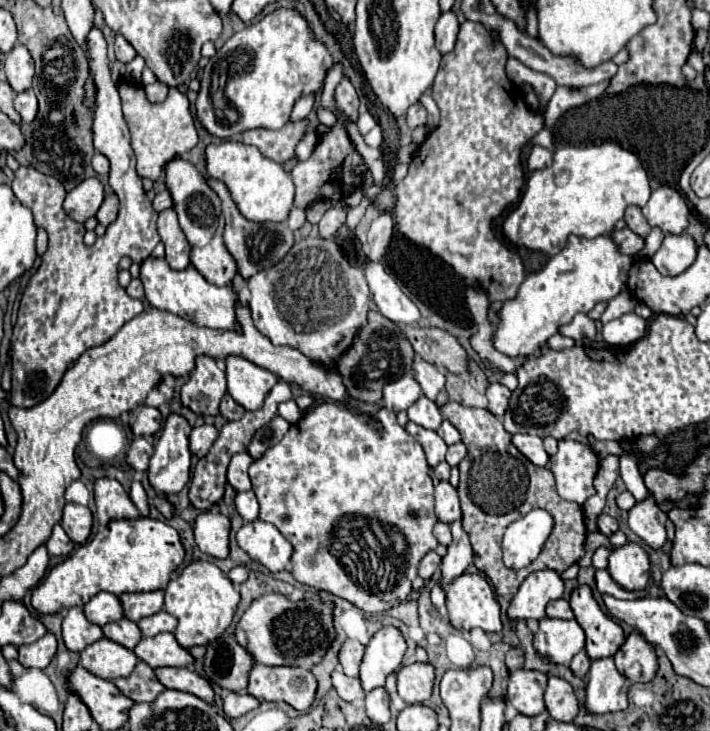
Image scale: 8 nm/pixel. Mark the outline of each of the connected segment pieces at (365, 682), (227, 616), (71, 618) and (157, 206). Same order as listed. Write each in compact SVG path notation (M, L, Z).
M394 626L380 628L364 650L364 658L358 674L362 682L362 690L370 692L374 688L384 686L386 676L400 666L404 652L406 652L406 642L400 630Z
M202 560L192 562L188 568L184 568L184 572L164 590L164 610L176 616L178 626L174 630L174 636L186 650L216 640L230 626L238 602L240 594L228 580L228 576L218 566Z
M70 608L62 622L62 638L68 650L82 652L86 646L102 638L102 628L88 622L82 608Z
M164 190L164 192L156 194L154 200L152 200L152 208L154 208L156 212L162 212L162 210L166 210L166 208L172 208L172 196L170 196L170 192Z

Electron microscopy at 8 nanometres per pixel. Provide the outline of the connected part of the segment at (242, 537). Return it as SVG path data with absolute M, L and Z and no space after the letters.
M264 520L246 522L236 532L238 546L258 564L266 566L270 572L280 572L288 566L292 556L292 544Z

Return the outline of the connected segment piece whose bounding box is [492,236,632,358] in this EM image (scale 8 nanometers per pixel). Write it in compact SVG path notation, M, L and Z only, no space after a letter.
M570 236L566 246L552 256L542 270L528 274L518 294L502 304L492 336L494 348L512 358L542 356L542 352L548 350L548 338L554 336L560 326L568 324L574 314L590 312L598 302L612 300L626 286L630 266L632 258L620 254L610 236L592 240Z

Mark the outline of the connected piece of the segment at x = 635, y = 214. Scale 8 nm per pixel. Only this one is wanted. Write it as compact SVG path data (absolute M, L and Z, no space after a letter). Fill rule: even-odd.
M628 206L624 220L626 220L626 226L628 226L632 232L636 232L636 234L642 236L642 238L648 236L650 224L646 222L646 218L644 218L644 214L642 214L642 210L640 210L638 206Z

